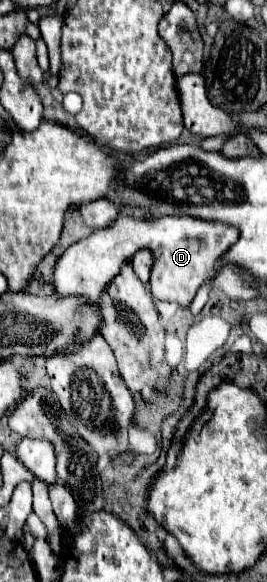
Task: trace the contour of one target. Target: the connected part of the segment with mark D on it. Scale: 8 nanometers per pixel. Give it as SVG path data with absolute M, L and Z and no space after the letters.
M165 216L163 220L135 220L135 218L117 218L107 228L93 230L91 236L79 240L77 244L69 246L59 260L53 266L53 296L65 298L65 296L83 296L89 302L97 302L107 284L119 273L121 264L130 261L137 250L149 248L153 254L159 254L159 262L155 262L155 268L151 270L149 288L155 298L155 302L177 302L183 306L189 306L195 298L199 286L207 282L219 268L215 268L215 260L227 252L231 244L239 238L239 232L231 228L229 224L211 224L205 220L193 220L193 218L175 218Z

